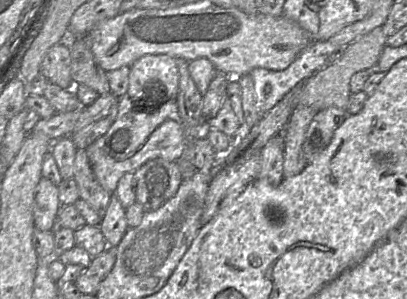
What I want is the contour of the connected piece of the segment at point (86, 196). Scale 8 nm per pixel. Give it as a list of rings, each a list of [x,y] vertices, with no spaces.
[[[77,149],[74,162],[74,176],[79,189],[80,199],[103,218],[110,203],[112,193],[105,190],[97,181],[86,149]]]

